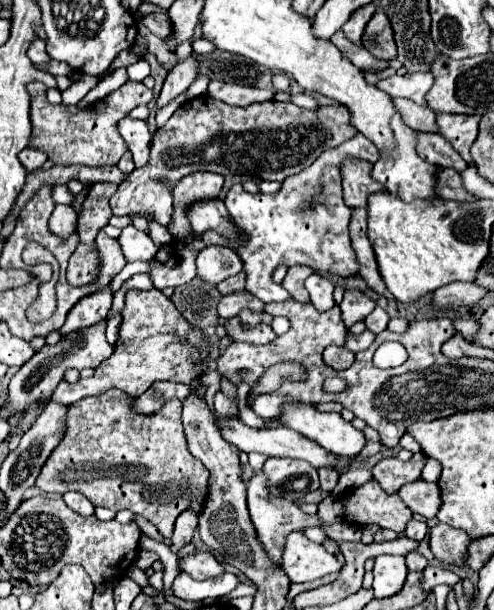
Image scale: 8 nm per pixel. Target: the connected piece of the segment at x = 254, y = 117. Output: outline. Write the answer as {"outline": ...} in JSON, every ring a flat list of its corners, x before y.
{"outline":[[209,95,195,97,193,101,183,103,169,121,153,133,151,141,151,159,141,169,135,169,129,175,129,181,123,181,119,185,117,193,111,197,111,209,113,215,133,217,141,215,145,219,151,219,163,227,171,223,173,215,173,197,171,189,189,173,197,171,211,171,219,175,245,175,249,179,267,179,267,181,283,181,289,175,299,173,307,165,311,165,325,149,333,149,341,145,343,141,351,139,357,131,349,123,347,107,343,105,331,105,331,107,319,107,317,111,299,109,293,103,279,103,279,101,267,101,267,103,253,103,249,107,231,107,223,101,217,101]]}

